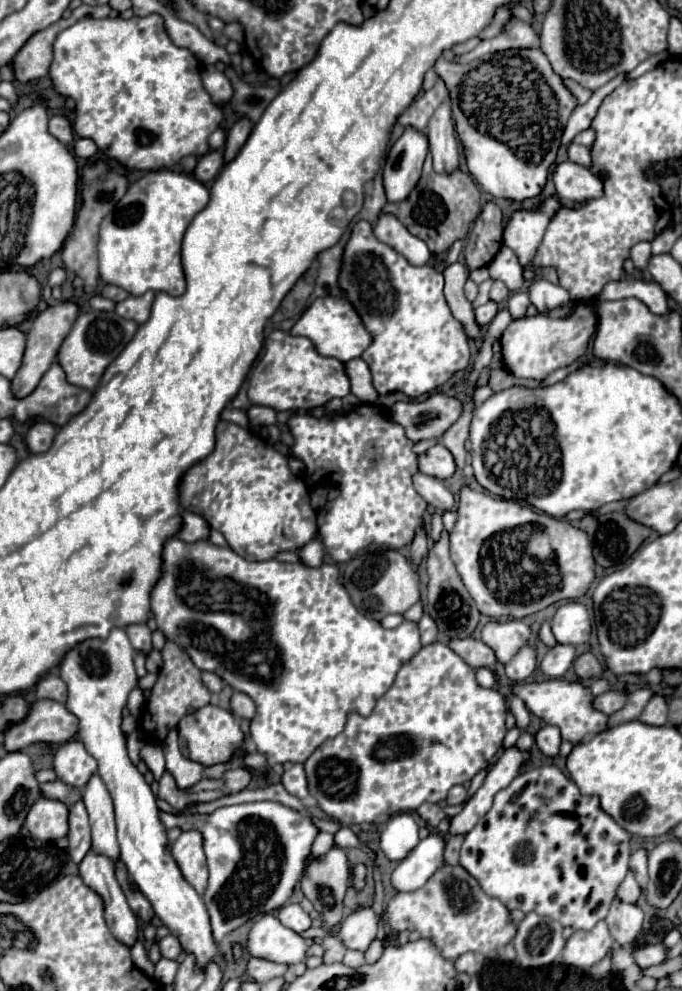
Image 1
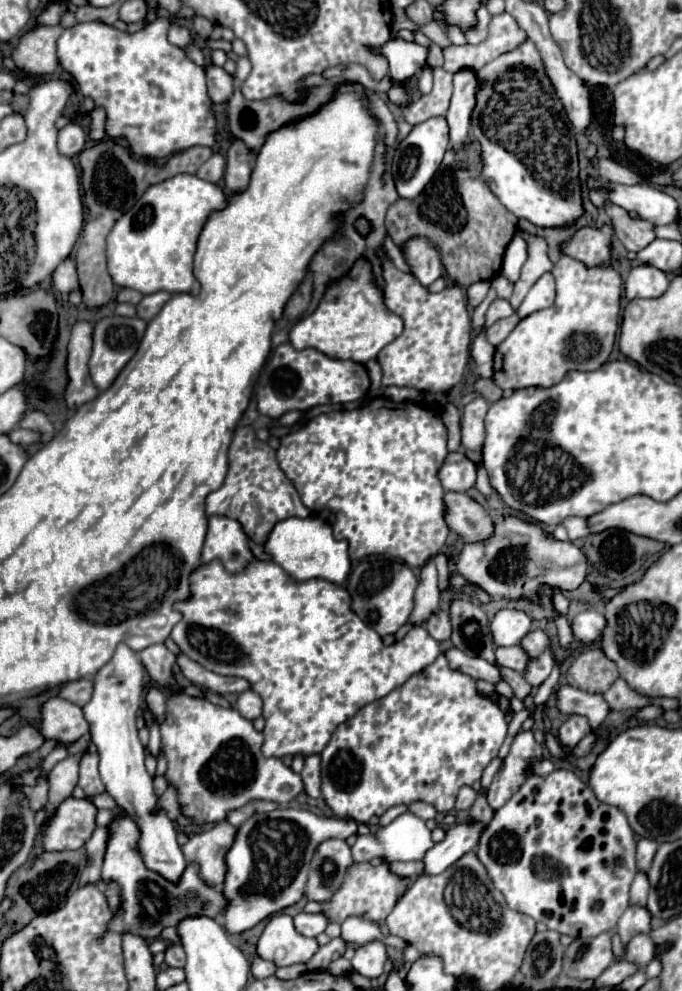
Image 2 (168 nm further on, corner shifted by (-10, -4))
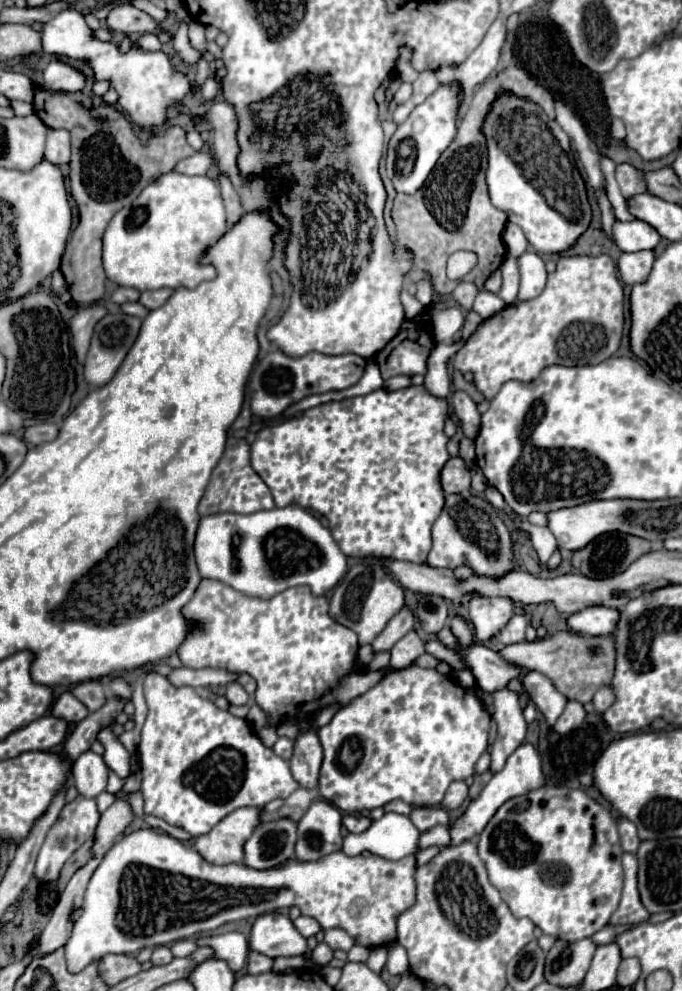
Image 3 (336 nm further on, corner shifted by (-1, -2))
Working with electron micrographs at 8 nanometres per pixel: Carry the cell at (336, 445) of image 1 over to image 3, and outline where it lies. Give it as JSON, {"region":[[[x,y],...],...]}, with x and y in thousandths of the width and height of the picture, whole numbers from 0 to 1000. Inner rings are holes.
{"region":[[[597,391],[585,395],[565,395],[553,393],[541,399],[532,401],[518,401],[506,403],[497,407],[474,407],[468,411],[450,413],[444,419],[430,421],[406,431],[389,431],[377,437],[374,447],[368,449],[368,469],[371,473],[386,481],[386,485],[394,489],[406,512],[421,512],[421,510],[438,510],[444,514],[468,516],[482,524],[482,534],[497,548],[500,556],[515,562],[559,562],[559,564],[582,564],[582,566],[603,566],[603,568],[623,568],[626,558],[632,554],[632,530],[644,522],[652,502],[650,493],[644,489],[644,475],[658,463],[655,457],[655,439],[650,435],[650,419],[655,419],[655,405],[641,403],[623,395],[623,391]]]}

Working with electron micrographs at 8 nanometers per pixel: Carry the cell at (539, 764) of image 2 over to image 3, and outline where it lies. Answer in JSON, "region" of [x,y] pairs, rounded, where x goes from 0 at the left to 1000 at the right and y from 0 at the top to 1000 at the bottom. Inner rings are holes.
{"region":[[[767,750],[764,754],[755,756],[755,760],[743,766],[740,774],[723,782],[723,786],[711,792],[711,796],[705,798],[705,802],[691,808],[691,812],[682,816],[682,820],[664,828],[658,832],[658,843],[661,843],[661,853],[676,853],[679,849],[688,849],[688,847],[696,847],[708,837],[711,832],[717,830],[717,826],[726,822],[726,818],[732,816],[732,812],[738,812],[743,806],[749,804],[758,804],[758,802],[767,802],[767,800],[776,800],[779,796],[790,796],[796,794],[802,788],[802,784],[796,782],[796,776],[793,776],[793,766],[790,766],[790,760],[784,758],[782,752],[776,750]]]}

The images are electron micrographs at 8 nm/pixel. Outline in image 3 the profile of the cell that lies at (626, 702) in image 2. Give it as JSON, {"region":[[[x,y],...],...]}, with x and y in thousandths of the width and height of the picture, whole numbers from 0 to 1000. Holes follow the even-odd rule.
{"region":[[[881,693],[870,703],[870,711],[872,711],[875,719],[887,719],[899,709],[902,709],[899,693]]]}

